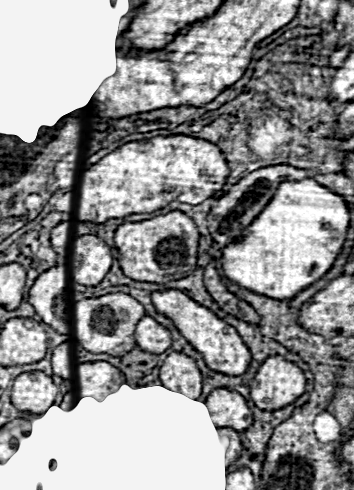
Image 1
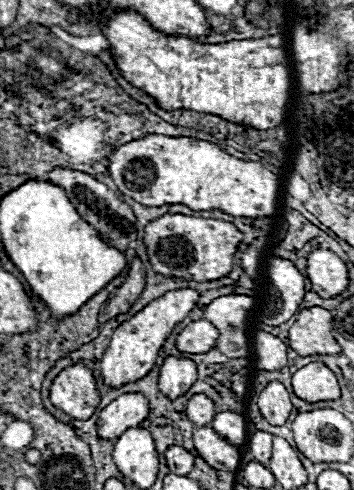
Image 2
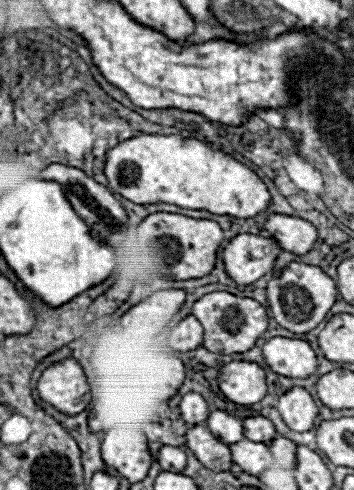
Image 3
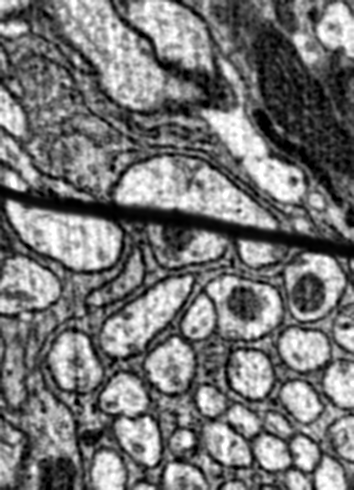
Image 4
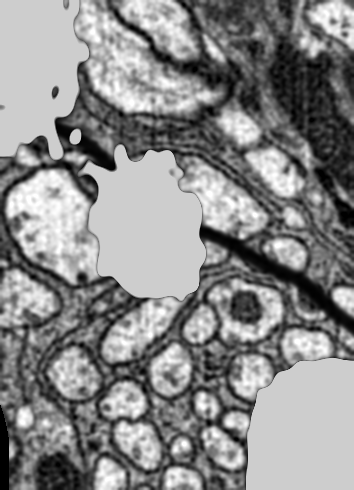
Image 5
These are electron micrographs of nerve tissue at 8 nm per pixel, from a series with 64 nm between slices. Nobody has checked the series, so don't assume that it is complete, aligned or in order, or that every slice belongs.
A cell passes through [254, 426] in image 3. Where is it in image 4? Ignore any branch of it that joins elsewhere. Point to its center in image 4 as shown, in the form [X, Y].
[274, 424]

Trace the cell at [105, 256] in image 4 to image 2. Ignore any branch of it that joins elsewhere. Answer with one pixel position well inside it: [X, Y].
[60, 255]

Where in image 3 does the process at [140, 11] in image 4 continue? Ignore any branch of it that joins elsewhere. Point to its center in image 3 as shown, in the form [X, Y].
[145, 0]

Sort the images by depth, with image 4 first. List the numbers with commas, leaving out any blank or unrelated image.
4, 5, 1, 3, 2

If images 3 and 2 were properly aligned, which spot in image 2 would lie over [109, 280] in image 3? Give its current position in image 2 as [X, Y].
[120, 282]

